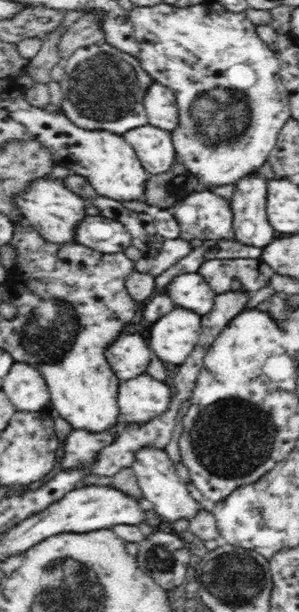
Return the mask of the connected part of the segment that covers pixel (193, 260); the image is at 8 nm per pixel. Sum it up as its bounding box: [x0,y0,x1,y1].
[155,239,262,293]

